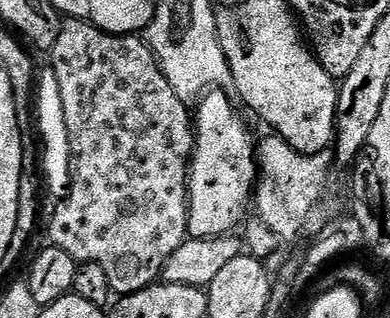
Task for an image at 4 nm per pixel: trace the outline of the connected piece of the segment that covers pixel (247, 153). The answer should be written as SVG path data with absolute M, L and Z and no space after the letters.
M223 90L206 93L197 105L199 113L196 111L193 116L195 153L191 156L191 175L187 177L187 231L197 240L234 233L247 212L247 203L252 203L256 187L257 140L247 133L246 122L227 95Z

